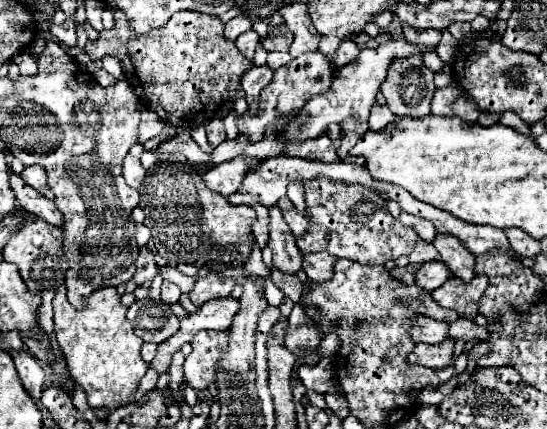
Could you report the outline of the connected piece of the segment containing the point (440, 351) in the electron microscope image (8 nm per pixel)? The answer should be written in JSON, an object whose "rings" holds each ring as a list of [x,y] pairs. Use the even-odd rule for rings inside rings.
{"rings":[[[445,339],[439,345],[425,345],[425,343],[415,343],[415,353],[411,355],[413,363],[425,365],[431,369],[443,369],[453,363],[453,339]]]}

